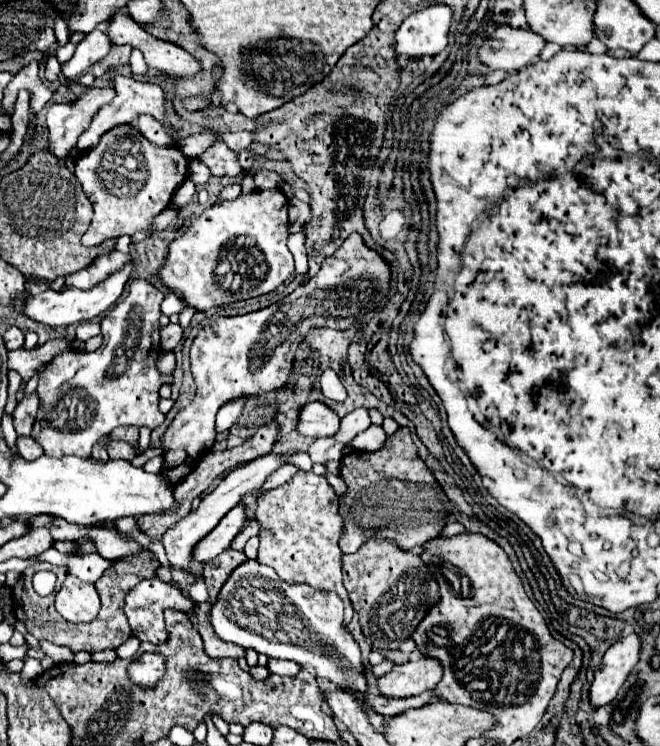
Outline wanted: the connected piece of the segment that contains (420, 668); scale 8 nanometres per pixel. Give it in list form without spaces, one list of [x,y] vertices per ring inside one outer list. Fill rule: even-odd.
[[[421,656],[419,660],[409,660],[401,666],[395,666],[389,674],[379,678],[379,690],[383,692],[383,696],[389,696],[389,698],[407,698],[407,696],[415,696],[415,694],[435,688],[441,676],[443,676],[443,664],[437,658]]]

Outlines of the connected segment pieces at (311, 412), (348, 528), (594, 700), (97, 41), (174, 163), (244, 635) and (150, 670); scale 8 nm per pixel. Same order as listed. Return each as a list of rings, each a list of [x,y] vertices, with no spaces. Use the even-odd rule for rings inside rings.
[[[311,402],[301,410],[297,430],[303,436],[327,438],[333,436],[341,426],[341,418],[323,402]]]
[[[399,428],[393,436],[387,438],[387,444],[381,450],[347,454],[341,460],[341,478],[345,480],[345,484],[349,488],[347,494],[343,494],[339,498],[339,512],[343,514],[343,520],[345,520],[345,534],[339,540],[343,554],[357,552],[357,548],[363,542],[367,542],[367,536],[363,532],[367,532],[369,536],[373,532],[373,536],[377,536],[377,538],[391,538],[399,546],[403,546],[403,550],[419,554],[427,542],[435,540],[441,534],[441,530],[447,524],[447,516],[451,514],[451,508],[453,508],[453,504],[449,504],[451,500],[445,496],[441,484],[435,480],[431,470],[419,458],[417,448],[411,440],[409,428]]]
[[[637,632],[627,638],[619,638],[603,656],[601,666],[595,670],[591,684],[591,704],[605,706],[615,700],[619,688],[625,684],[633,668],[639,664],[641,636]]]
[[[93,30],[91,34],[87,34],[81,44],[77,46],[73,58],[61,66],[63,70],[63,76],[73,80],[75,76],[81,76],[91,64],[99,62],[101,58],[107,56],[107,52],[111,50],[111,40],[107,38],[107,34],[99,32],[99,30]]]
[[[129,124],[103,134],[95,150],[79,154],[73,162],[73,172],[95,210],[89,230],[83,234],[83,244],[95,246],[107,238],[147,228],[149,220],[171,204],[175,190],[187,178],[189,162],[179,146],[155,146]]]
[[[245,560],[223,584],[209,620],[213,632],[225,642],[253,648],[269,658],[309,664],[319,678],[343,686],[353,696],[367,692],[361,648],[343,624],[343,602],[335,592],[319,592],[307,584],[287,584],[269,566]]]
[[[143,654],[129,666],[129,678],[141,688],[155,686],[165,672],[165,660],[159,654]]]

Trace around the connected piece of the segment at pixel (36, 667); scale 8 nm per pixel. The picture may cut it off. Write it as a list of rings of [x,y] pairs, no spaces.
[[[27,658],[27,660],[25,660],[25,666],[23,666],[23,670],[21,670],[21,678],[23,678],[23,680],[35,680],[41,672],[43,672],[41,662],[35,660],[35,658]]]

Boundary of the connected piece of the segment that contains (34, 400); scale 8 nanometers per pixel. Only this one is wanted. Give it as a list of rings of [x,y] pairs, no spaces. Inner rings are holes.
[[[35,390],[33,394],[23,396],[21,402],[17,404],[15,412],[13,412],[17,434],[25,434],[25,436],[29,436],[31,426],[33,426],[35,416],[37,416],[37,410],[39,410],[39,394],[37,394],[37,390]]]

